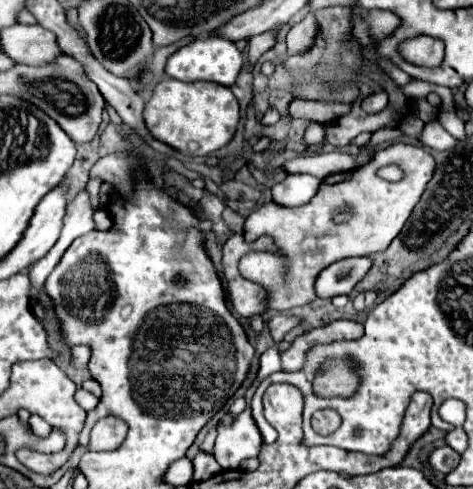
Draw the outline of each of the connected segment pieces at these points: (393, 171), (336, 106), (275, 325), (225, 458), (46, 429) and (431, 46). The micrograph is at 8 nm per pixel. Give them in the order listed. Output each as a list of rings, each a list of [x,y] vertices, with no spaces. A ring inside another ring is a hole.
[[[390,165],[390,166],[385,166],[377,172],[381,178],[385,178],[385,180],[389,181],[399,181],[401,178],[403,178],[403,172],[401,169],[396,166],[396,165]]]
[[[293,100],[289,104],[289,116],[291,118],[303,118],[309,122],[329,122],[339,118],[341,114],[349,112],[349,104],[343,102],[333,102],[333,104],[323,104],[323,102],[309,102],[309,100]]]
[[[277,315],[271,319],[268,328],[275,341],[281,342],[286,333],[299,325],[301,317]]]
[[[255,382],[247,388],[245,400],[247,408],[233,416],[231,424],[217,424],[217,440],[215,440],[215,460],[221,464],[223,470],[239,468],[239,462],[245,458],[253,458],[259,454],[261,434],[251,418],[251,396],[255,390]]]
[[[31,414],[29,424],[31,424],[33,432],[35,432],[35,434],[39,434],[39,436],[47,436],[47,434],[51,432],[51,426],[49,426],[41,416],[37,416],[37,414]]]
[[[425,34],[417,38],[407,38],[405,42],[399,44],[399,54],[407,62],[417,66],[439,66],[443,52],[445,52],[443,42]]]

